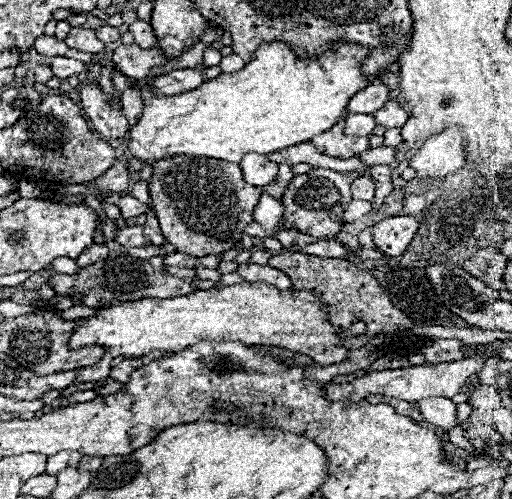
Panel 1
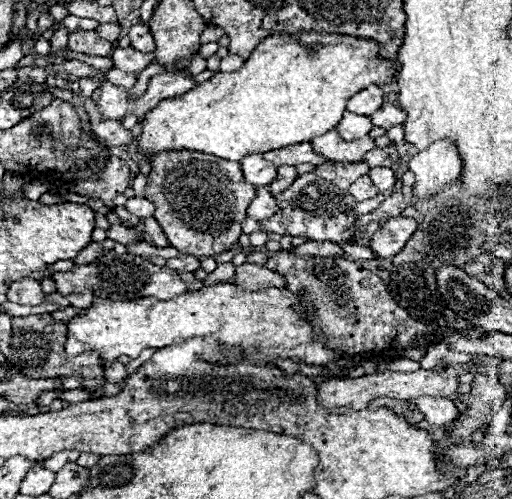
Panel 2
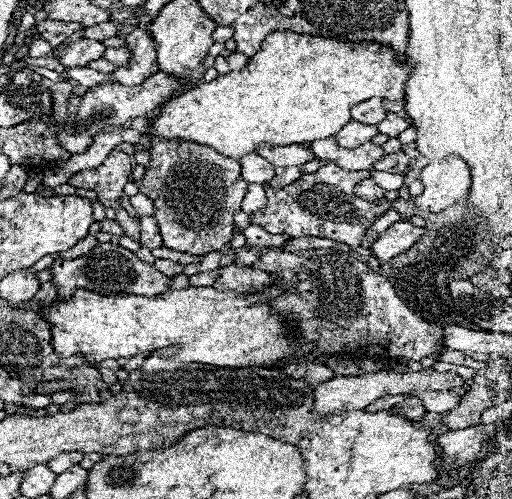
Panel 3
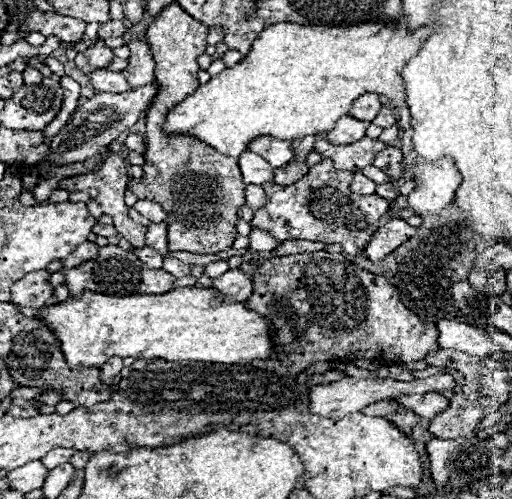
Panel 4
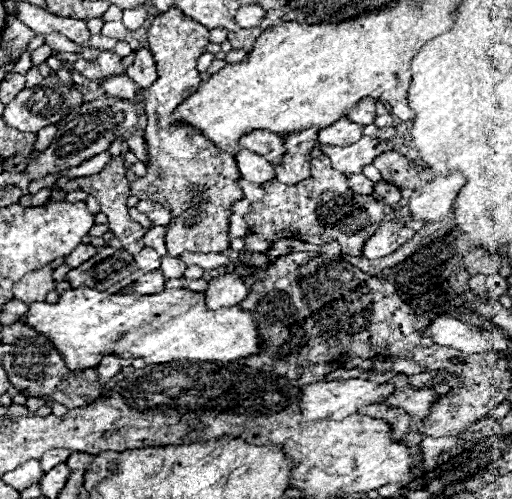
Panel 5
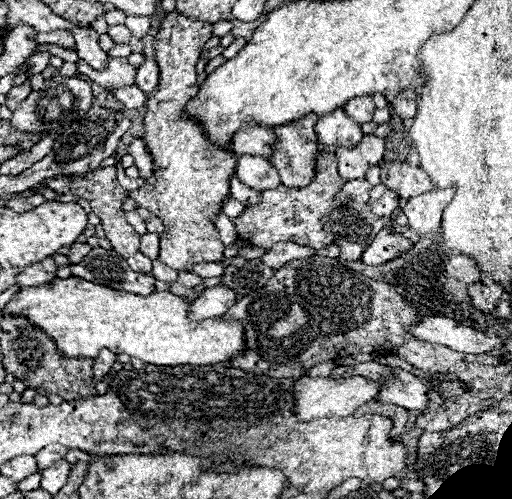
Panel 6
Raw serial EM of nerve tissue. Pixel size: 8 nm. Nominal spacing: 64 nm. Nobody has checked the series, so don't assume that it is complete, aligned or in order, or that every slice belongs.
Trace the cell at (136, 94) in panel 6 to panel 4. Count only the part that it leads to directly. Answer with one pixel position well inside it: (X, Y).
(111, 82)

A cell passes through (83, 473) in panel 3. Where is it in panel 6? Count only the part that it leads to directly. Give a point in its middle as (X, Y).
(52, 479)

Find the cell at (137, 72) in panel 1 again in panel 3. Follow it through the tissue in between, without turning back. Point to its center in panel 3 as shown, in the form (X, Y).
(117, 55)

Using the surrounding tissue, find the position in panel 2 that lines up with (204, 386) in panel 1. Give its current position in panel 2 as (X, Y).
(204, 386)

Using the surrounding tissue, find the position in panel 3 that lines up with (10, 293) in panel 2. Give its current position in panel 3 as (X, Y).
(0, 286)

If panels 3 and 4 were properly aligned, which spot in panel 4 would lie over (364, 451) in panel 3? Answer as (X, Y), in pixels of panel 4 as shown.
(365, 452)

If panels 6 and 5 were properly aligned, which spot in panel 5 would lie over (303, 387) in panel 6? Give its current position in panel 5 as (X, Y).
(302, 389)

